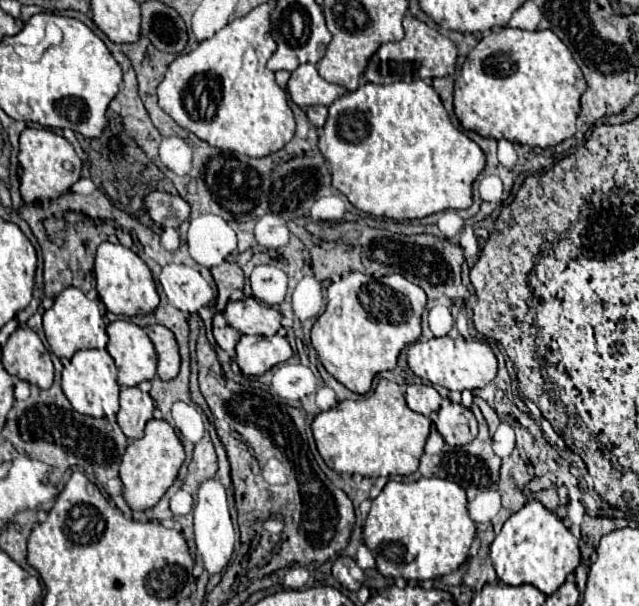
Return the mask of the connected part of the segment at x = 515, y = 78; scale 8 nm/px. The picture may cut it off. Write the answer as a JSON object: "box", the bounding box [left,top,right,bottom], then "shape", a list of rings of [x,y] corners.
{"box":[454,27,586,147],"shape":[[[502,27],[482,37],[468,53],[454,87],[454,113],[460,125],[482,137],[508,139],[530,147],[554,147],[576,133],[576,117],[580,111],[580,95],[586,89],[584,75],[574,61],[570,49],[550,31],[522,31]]]}

